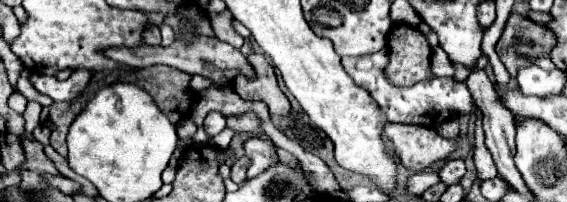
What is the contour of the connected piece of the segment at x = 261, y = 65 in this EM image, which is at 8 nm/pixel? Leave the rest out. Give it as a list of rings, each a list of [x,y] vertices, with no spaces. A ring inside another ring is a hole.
[[[252,54],[248,62],[256,70],[254,80],[246,80],[244,76],[238,76],[234,80],[234,90],[244,98],[244,100],[262,100],[268,104],[270,114],[280,114],[288,116],[292,112],[290,100],[286,94],[280,90],[274,68],[268,64],[268,60],[260,54]]]

